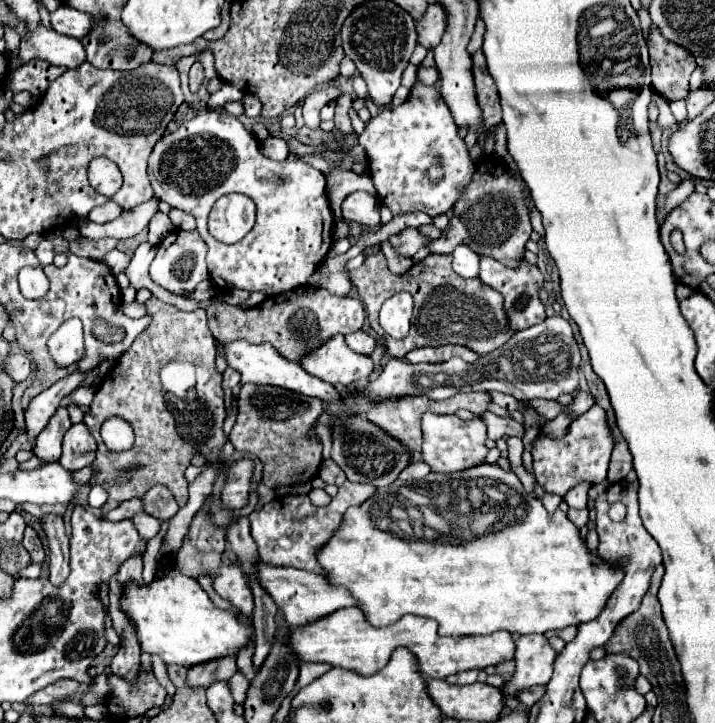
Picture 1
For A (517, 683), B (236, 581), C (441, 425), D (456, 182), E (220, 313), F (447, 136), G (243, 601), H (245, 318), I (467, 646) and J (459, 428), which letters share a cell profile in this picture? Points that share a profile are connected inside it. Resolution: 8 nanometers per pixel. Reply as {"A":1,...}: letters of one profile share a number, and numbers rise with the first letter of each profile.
{"A":1,"B":2,"C":3,"D":4,"E":5,"F":4,"G":2,"H":5,"I":6,"J":3}

